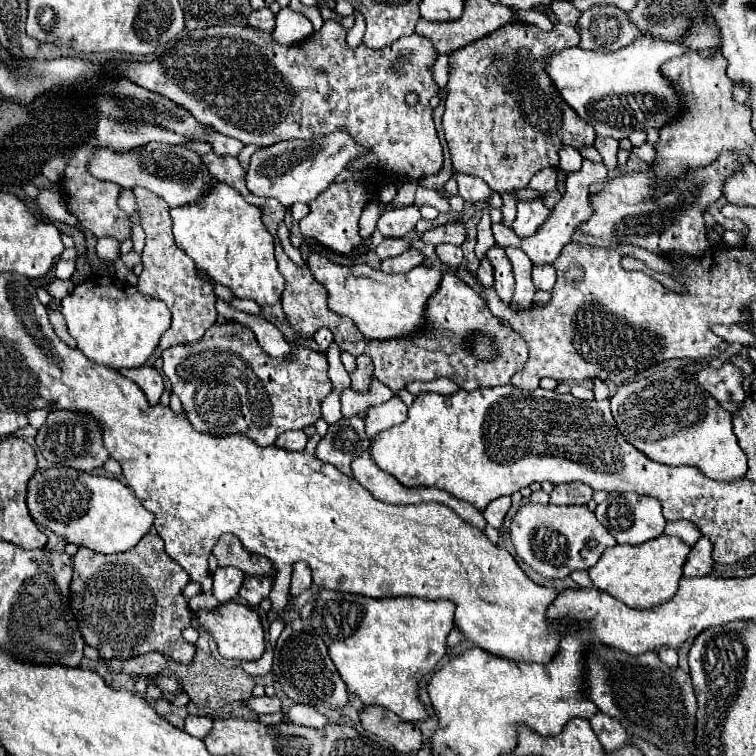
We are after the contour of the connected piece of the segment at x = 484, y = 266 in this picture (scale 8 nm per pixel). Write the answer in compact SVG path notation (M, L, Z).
M482 259L482 261L480 261L480 267L478 267L478 271L476 271L476 277L478 277L478 281L480 281L484 287L492 287L494 275L492 275L492 265L490 265L488 259Z

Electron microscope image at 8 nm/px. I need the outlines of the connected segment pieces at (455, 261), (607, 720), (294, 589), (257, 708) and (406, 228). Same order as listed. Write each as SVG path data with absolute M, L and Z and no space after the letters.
M438 245L436 253L438 253L442 265L446 265L450 269L458 269L462 263L462 249L456 245Z
M596 713L592 719L590 719L590 725L598 737L598 741L602 743L602 747L606 751L614 751L618 747L622 747L626 743L626 737L628 733L624 731L624 727L618 723L618 719L612 719L610 715L606 713Z
M304 561L294 563L294 567L292 567L292 581L290 581L290 595L300 595L310 585L312 585L310 567Z
M266 695L264 697L250 697L250 699L244 701L244 705L258 715L262 715L262 713L280 713L282 711L280 699L278 697L266 697Z
M416 205L394 209L384 213L384 221L378 221L378 231L384 237L404 237L416 227L418 219L420 219L420 211Z

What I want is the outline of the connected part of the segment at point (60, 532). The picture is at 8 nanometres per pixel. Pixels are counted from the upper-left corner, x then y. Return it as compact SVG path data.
M40 467L30 477L26 505L40 529L50 529L66 543L88 547L96 553L124 553L152 527L154 515L134 497L132 489L104 475L82 473L66 467Z

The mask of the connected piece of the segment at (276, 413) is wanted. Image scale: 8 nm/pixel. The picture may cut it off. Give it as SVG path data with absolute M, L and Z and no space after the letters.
M214 323L202 339L168 347L162 353L162 371L196 431L216 437L246 433L254 443L268 447L284 431L314 425L320 419L322 399L332 391L326 355L302 345L292 349L296 359L278 363L260 349L246 325Z

